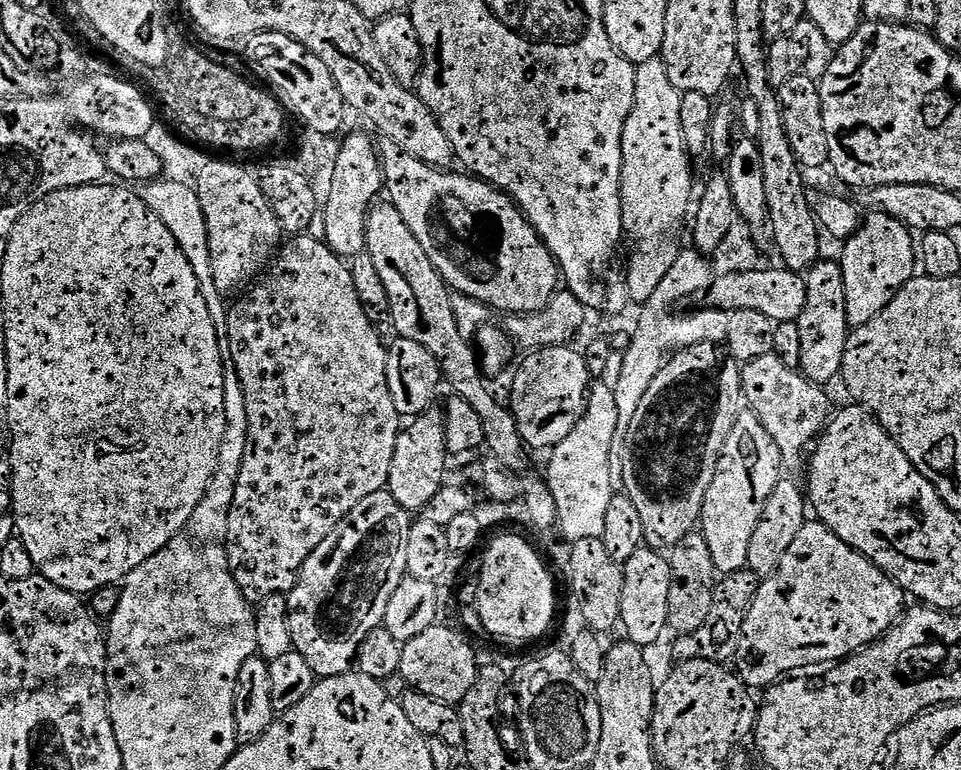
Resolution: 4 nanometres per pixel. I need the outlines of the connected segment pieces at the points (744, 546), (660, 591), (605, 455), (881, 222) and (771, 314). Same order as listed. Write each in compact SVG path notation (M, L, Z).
M781 448L774 450L772 456L770 456L770 452L764 456L762 466L760 466L760 478L756 480L754 488L752 488L748 476L744 474L744 480L742 480L744 488L734 488L734 504L710 504L710 506L703 504L700 534L710 550L712 562L714 562L719 575L738 573L749 567L751 542L764 518L766 505L763 504L762 498L767 496L770 499L774 492L772 484L779 484L781 481L776 476L776 468L784 468L784 453Z
M647 546L635 549L627 561L623 561L625 589L622 590L621 618L619 623L624 626L627 639L641 646L656 644L664 627L668 624L668 616L673 615L670 604L674 579L667 559L659 551Z
M593 383L588 395L588 410L583 420L566 438L555 448L551 449L548 460L548 476L546 475L546 488L552 491L552 504L559 535L562 537L568 532L565 541L569 536L586 536L589 540L596 540L596 532L600 528L609 531L609 512L611 504L608 502L608 473L614 470L614 445L617 443L616 431L622 425L622 419L618 414L618 407L615 401L613 385L611 383Z
M873 211L872 217L865 219L861 223L860 229L843 241L844 253L838 256L842 278L845 280L846 308L848 310L848 323L852 326L868 324L884 309L896 292L906 282L917 275L916 268L916 248L912 245L913 233L905 226L901 220L896 220L893 216L888 216L885 212Z
M765 266L762 270L750 273L726 273L717 275L710 289L711 307L724 309L729 313L742 310L758 310L766 318L784 326L799 321L804 307L808 305L808 281L799 272L790 272L783 266Z

